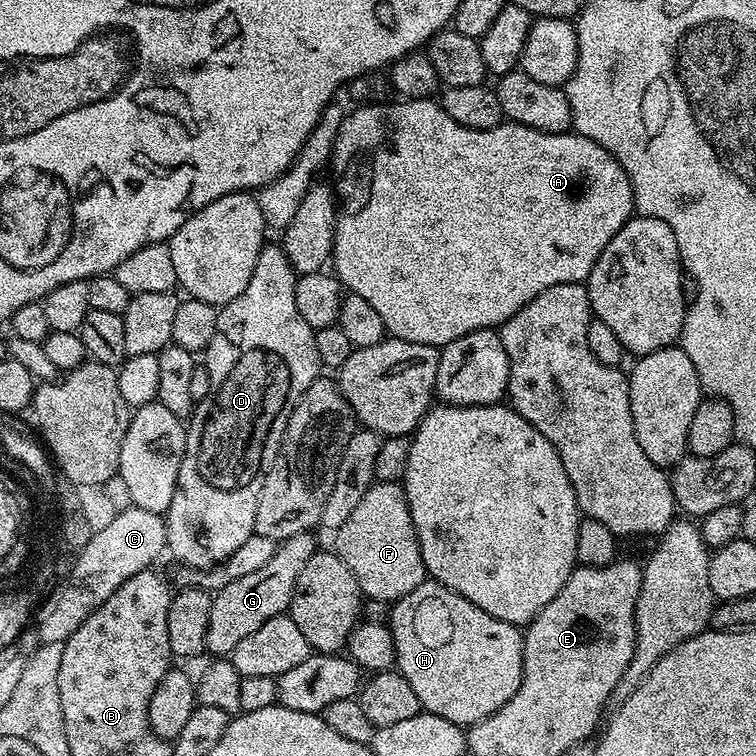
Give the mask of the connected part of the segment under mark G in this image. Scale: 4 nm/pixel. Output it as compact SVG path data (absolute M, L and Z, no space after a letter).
M311 531L299 532L288 540L279 541L274 558L270 558L266 566L254 570L254 574L242 574L242 578L230 582L213 595L210 626L206 630L206 649L209 653L213 652L213 657L231 657L234 646L238 646L242 638L254 634L254 630L258 630L258 626L265 622L270 622L270 618L287 613L288 607L292 605L298 574L302 574L302 566L306 566L306 562L310 562L310 558L318 550L318 544L312 535Z

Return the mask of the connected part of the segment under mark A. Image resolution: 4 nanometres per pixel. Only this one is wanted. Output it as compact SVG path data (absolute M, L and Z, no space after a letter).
M400 98L395 102L397 104L385 102L353 107L353 112L349 111L345 115L338 130L330 161L330 168L336 175L334 195L338 201L331 267L336 279L349 293L360 295L370 306L374 306L385 323L389 337L440 348L454 342L454 338L462 338L462 334L470 334L474 330L499 329L511 316L518 314L522 306L538 298L538 294L550 290L550 286L587 281L610 238L614 238L614 234L618 234L618 230L622 230L624 223L634 215L632 183L626 170L622 170L611 152L607 152L590 138L572 130L546 134L530 126L511 122L502 122L490 130L470 130L454 122L454 118L450 118L450 114L446 114L446 110L442 110L435 99Z

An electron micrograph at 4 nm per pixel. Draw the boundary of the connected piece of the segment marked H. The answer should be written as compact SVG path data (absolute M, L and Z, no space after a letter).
M425 579L424 583L419 584L410 594L406 594L400 600L395 601L391 605L390 627L394 634L394 650L396 651L395 671L400 672L402 678L406 678L406 682L410 682L414 694L418 694L418 702L423 711L438 714L438 718L446 718L446 722L471 726L490 718L490 714L494 714L502 706L506 706L506 702L510 702L510 698L514 698L514 694L518 694L518 686L522 682L522 670L524 669L523 631L517 625L502 622L498 618L486 614L486 610L478 610L478 606L474 606L474 602L466 602L466 598L462 598L462 594L442 586L437 580Z

